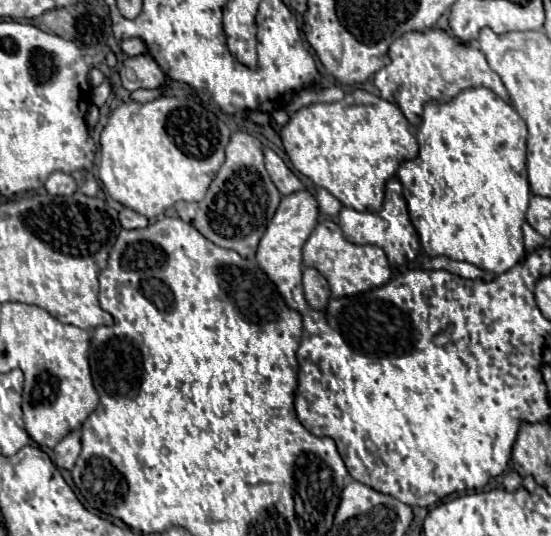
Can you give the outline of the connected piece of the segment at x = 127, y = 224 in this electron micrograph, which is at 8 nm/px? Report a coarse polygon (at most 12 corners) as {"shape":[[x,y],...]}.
{"shape":[[122,208],[122,228],[144,228],[148,218]]}

